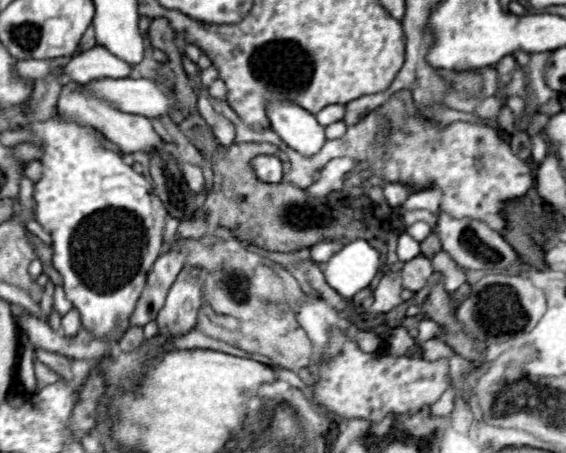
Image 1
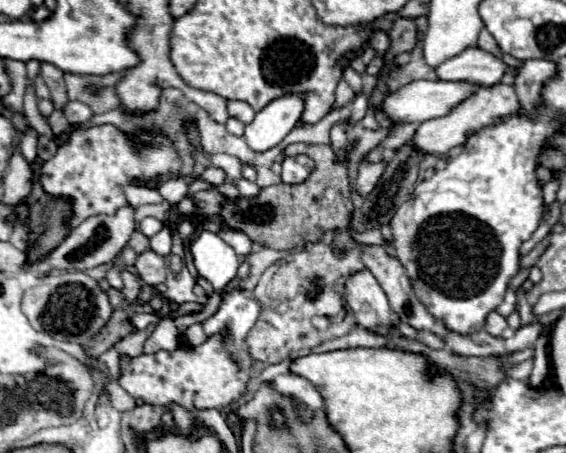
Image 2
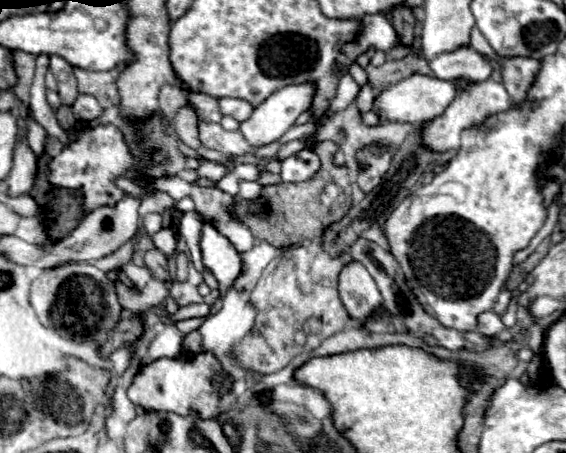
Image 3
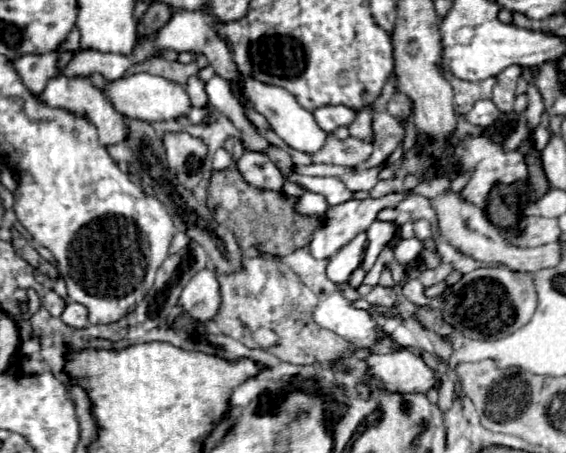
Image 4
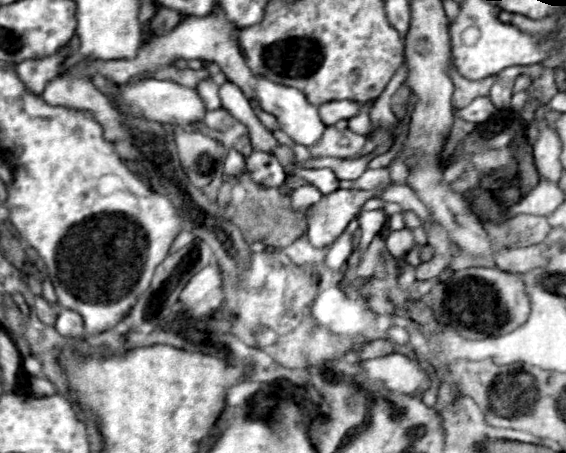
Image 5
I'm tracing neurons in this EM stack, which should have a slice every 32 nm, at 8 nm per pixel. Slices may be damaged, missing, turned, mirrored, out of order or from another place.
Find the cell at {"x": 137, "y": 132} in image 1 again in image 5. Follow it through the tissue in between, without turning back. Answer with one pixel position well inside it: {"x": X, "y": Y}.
{"x": 74, "y": 91}

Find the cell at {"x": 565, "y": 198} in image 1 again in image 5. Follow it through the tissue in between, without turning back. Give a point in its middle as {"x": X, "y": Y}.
{"x": 548, "y": 146}

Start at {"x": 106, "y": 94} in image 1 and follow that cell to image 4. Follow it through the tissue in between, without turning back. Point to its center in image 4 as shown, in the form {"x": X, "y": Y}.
{"x": 146, "y": 97}

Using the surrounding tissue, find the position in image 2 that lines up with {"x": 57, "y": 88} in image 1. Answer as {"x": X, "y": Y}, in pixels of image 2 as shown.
{"x": 518, "y": 90}

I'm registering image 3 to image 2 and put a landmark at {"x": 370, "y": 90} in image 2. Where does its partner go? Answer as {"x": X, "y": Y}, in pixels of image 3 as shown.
{"x": 374, "y": 84}

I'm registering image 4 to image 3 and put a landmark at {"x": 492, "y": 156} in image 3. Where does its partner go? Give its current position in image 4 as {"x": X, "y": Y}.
{"x": 66, "y": 154}

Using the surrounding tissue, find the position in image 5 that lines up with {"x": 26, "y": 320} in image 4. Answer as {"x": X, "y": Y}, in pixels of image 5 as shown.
{"x": 21, "y": 333}

